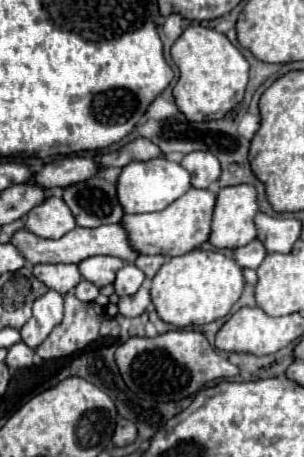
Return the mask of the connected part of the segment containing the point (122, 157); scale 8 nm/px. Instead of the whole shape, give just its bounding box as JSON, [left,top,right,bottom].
[99,138,163,168]

